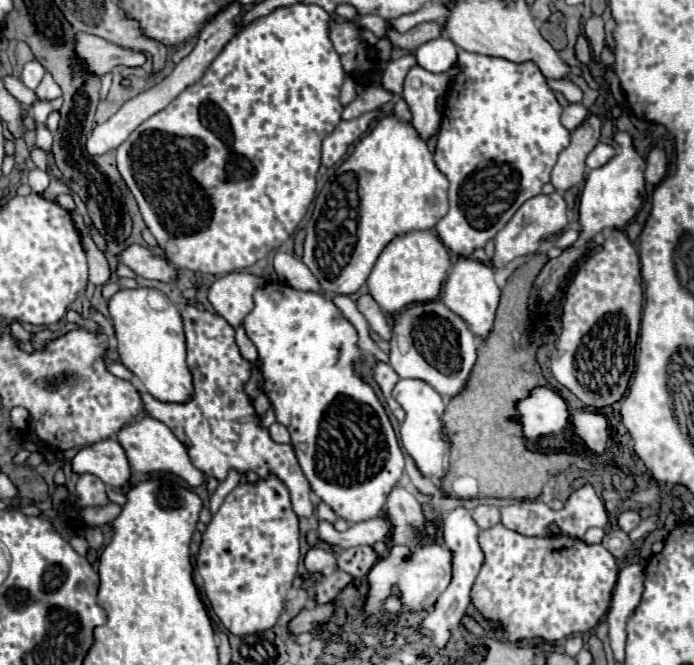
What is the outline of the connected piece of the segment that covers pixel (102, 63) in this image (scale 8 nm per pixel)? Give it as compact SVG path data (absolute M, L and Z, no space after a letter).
M76 33L76 45L74 45L74 55L82 65L86 67L88 73L94 73L98 77L106 75L112 71L116 65L128 65L128 67L138 67L146 61L142 53L134 53L130 49L118 47L106 39L94 37L90 33Z

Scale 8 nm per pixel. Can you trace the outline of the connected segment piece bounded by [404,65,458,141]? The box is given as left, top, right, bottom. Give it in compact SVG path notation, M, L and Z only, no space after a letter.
M414 65L404 81L404 101L408 103L412 111L412 125L420 133L420 137L426 141L440 129L440 113L436 111L436 99L444 95L450 81L458 73L456 67L452 67L446 73L434 75L422 69L420 65Z

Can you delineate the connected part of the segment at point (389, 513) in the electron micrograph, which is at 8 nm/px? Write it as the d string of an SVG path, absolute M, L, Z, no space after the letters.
M396 485L386 501L384 511L386 511L386 517L392 527L392 531L390 531L392 543L404 545L406 537L410 537L410 529L418 529L418 525L422 525L422 529L426 529L426 537L436 541L438 525L434 521L426 519L426 515L422 513L422 505L406 489Z

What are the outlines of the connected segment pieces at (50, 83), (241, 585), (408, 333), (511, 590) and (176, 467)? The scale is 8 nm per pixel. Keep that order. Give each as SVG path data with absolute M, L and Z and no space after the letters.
M46 73L44 79L42 79L42 83L40 83L38 89L36 89L36 95L38 95L40 99L56 99L56 97L62 95L62 89L60 89L58 83L54 81L54 77L52 77L50 73Z
M270 475L268 479L258 479L258 483L240 483L222 503L218 513L212 515L204 535L200 553L196 557L196 569L204 579L204 591L210 599L214 613L220 617L224 627L234 635L258 633L274 627L286 593L292 587L294 575L298 573L300 561L300 531L298 517L292 511L290 495L284 483Z
M426 301L408 305L404 311L392 315L390 365L400 377L418 377L428 381L440 395L454 397L464 385L470 369L476 363L478 339L470 327L454 311L446 309L442 301Z
M502 523L480 531L478 543L484 551L484 565L474 581L470 601L482 613L484 619L492 621L508 643L524 639L542 639L544 643L556 643L572 633L592 631L610 607L612 589L616 585L616 559L614 555L598 545L588 545L574 537L550 535L550 537L522 537L506 529Z
M142 415L134 421L130 421L128 425L124 425L124 429L118 433L118 443L124 447L124 451L134 457L136 461L130 459L130 467L132 471L138 471L138 473L152 473L152 471L170 471L182 479L188 481L188 485L196 487L200 483L204 483L204 473L198 471L190 457L188 457L188 451L186 447L174 437L174 433L160 421L156 421L154 417L150 415Z

